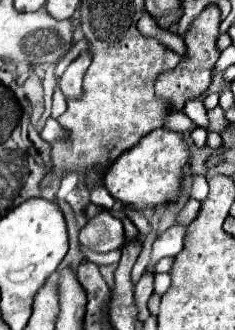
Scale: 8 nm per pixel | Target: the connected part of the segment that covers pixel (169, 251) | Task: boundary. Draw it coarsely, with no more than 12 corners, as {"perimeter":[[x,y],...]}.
{"perimeter":[[184,224],[162,232],[152,250],[152,262],[176,256],[184,246]]}

